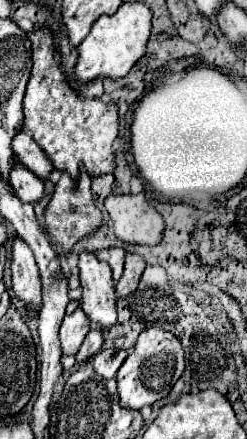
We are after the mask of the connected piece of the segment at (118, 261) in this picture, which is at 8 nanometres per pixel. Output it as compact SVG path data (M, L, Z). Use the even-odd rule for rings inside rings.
M120 246L100 248L96 254L98 254L100 260L106 260L110 264L110 268L114 272L114 282L118 282L120 276L122 276L122 268L124 268L124 254L126 254L124 248L120 248Z

